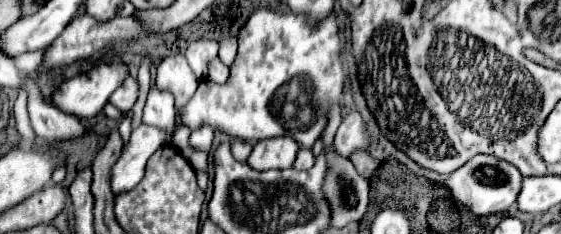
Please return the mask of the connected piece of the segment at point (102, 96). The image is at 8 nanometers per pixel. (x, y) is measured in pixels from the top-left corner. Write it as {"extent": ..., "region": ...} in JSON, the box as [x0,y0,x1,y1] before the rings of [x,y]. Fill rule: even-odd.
{"extent":[51,62,127,118],"region":[[[121,62],[99,64],[89,72],[65,80],[53,94],[51,102],[65,114],[93,118],[107,104],[111,92],[127,78],[127,66]]]}

